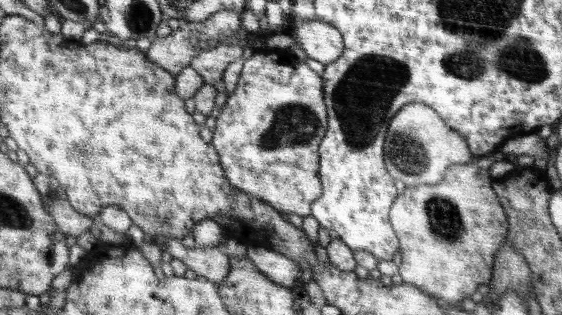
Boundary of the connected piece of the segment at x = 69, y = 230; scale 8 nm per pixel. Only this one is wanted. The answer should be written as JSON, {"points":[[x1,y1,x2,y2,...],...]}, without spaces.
{"points":[[38,173,33,182,38,186,47,214,51,215,61,232,78,237,90,230,93,218,79,214,71,206,65,189,55,178]]}

